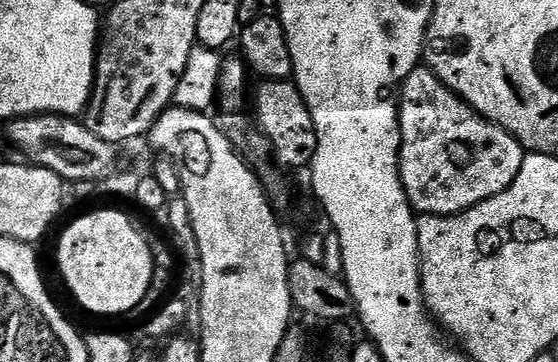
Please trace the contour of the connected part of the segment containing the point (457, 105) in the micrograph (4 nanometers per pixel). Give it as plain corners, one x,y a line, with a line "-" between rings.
425,65
415,67
414,71
408,73
408,77
402,83
400,88
400,106
398,108
398,124
400,125
400,133
402,134
402,148
398,154
398,174
402,176
402,184
406,190
410,206
414,208
415,212
422,215
459,215
462,211
472,209
476,205
480,205
484,200
504,193
504,189
508,189
508,185
512,185
512,181
516,181
516,173
520,173
520,169
522,168
524,158
522,144
512,138
503,127
496,126
489,119
478,114
473,107
469,107
455,91
443,85
440,77
436,77
436,73

